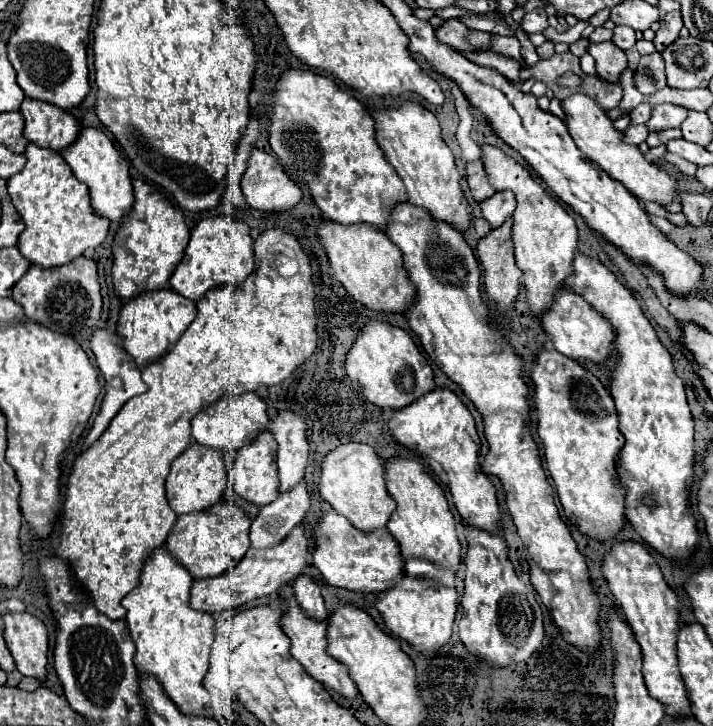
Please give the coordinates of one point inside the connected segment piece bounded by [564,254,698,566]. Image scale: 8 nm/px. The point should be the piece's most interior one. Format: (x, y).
(656, 465)

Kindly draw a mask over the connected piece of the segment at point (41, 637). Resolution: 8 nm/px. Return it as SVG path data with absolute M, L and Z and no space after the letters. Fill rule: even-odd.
M28 612L4 614L4 640L22 676L46 680L48 634L46 626Z

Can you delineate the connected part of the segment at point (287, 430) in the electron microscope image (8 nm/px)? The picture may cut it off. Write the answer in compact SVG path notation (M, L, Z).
M280 410L268 422L268 432L278 442L278 476L280 476L280 492L290 490L304 478L310 446L306 440L306 422L302 416Z

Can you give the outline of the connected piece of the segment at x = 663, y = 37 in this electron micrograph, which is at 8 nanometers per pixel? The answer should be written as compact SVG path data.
M668 12L662 22L660 22L660 30L656 32L656 38L654 38L654 46L656 46L656 52L662 52L666 46L670 46L676 38L678 38L678 32L682 28L682 16L680 12Z

